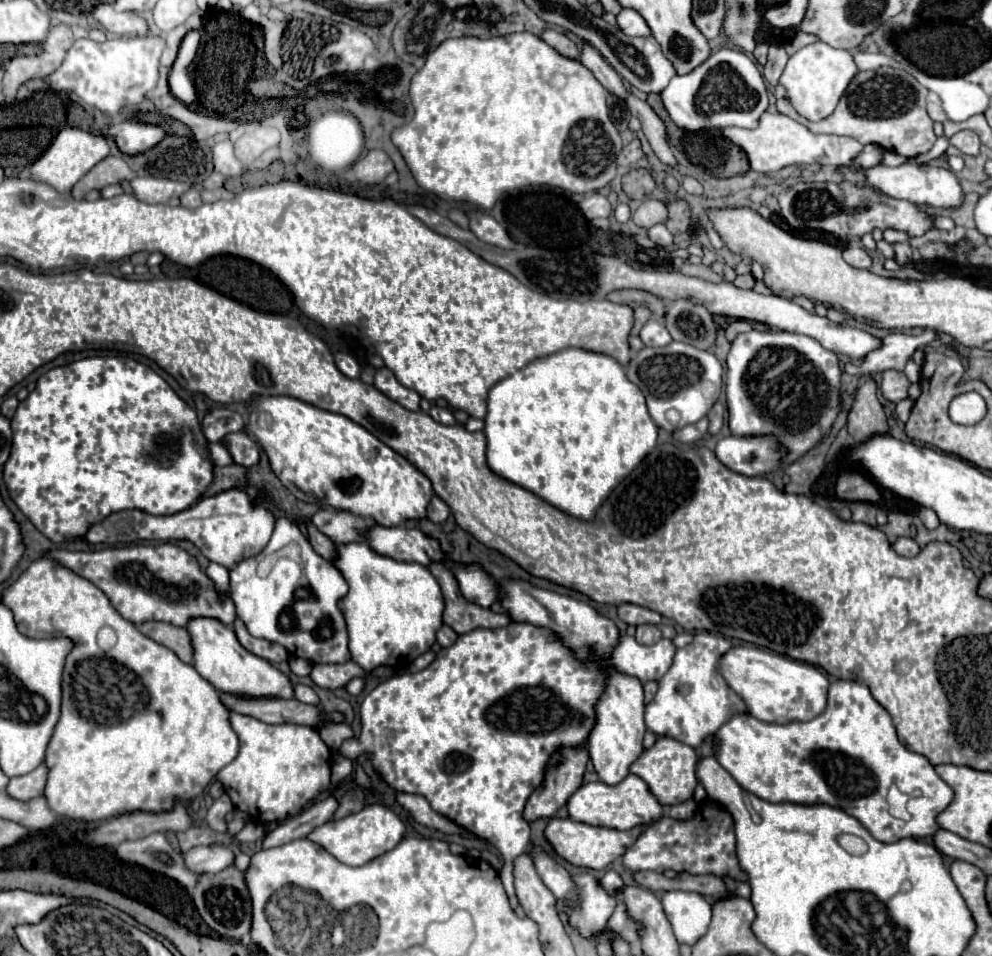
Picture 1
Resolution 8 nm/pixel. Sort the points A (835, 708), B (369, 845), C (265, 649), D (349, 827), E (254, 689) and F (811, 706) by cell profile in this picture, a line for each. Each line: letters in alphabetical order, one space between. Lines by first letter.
A
B D
C
E
F

